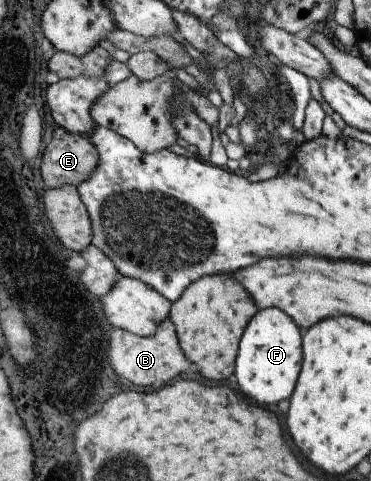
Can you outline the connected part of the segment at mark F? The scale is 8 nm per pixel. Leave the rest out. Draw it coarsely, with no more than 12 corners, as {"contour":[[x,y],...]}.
{"contour":[[262,309],[240,337],[240,392],[270,406],[302,370],[300,328]]}

